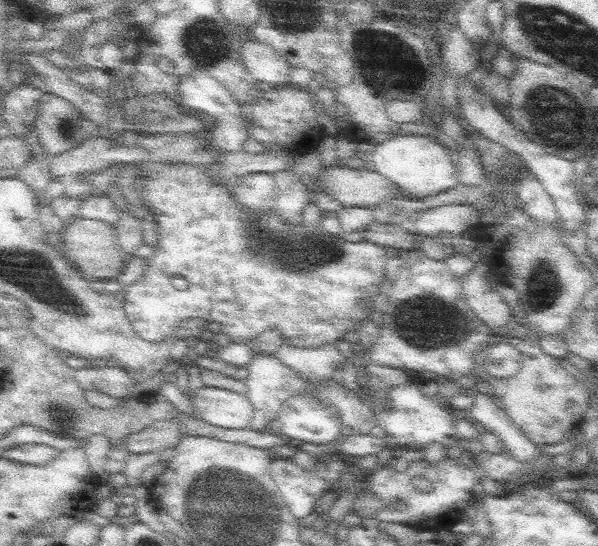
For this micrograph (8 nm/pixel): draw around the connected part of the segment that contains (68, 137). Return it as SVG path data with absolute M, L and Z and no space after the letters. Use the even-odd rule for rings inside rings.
M45 92L38 102L34 121L42 148L51 157L76 148L91 133L87 119L80 119L80 110L65 98Z

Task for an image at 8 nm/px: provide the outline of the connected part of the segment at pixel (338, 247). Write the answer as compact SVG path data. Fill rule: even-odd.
M139 161L137 172L135 172L135 180L141 182L141 206L148 208L151 214L156 216L156 224L158 224L158 238L156 242L156 252L150 260L148 272L144 274L142 280L137 280L125 294L124 308L128 314L128 320L134 326L134 330L144 340L150 342L160 342L164 338L168 338L182 322L186 322L188 318L203 318L206 322L220 322L221 331L228 335L232 343L251 343L253 339L260 336L264 331L277 330L281 335L284 344L289 344L294 348L318 348L323 344L337 343L346 340L344 335L348 330L356 332L361 328L362 322L366 318L370 318L372 314L372 300L380 290L380 284L386 286L387 279L385 276L387 262L390 256L386 254L386 250L382 246L376 246L373 242L344 242L342 235L330 236L326 232L320 231L316 234L316 242L314 236L307 228L303 220L297 225L283 221L283 218L275 211L270 211L267 215L260 215L255 219L254 215L246 212L246 209L233 197L229 184L224 184L218 179L213 179L211 170L208 167L201 167L195 164L186 163L163 163L160 161ZM174 276L184 276L190 286L188 290L178 290L172 280Z

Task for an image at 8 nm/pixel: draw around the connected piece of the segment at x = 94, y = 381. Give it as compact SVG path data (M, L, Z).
M86 366L75 370L76 380L84 390L100 390L114 398L123 399L135 387L133 376L124 368Z

